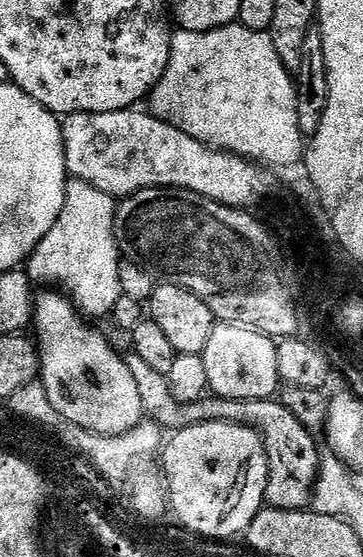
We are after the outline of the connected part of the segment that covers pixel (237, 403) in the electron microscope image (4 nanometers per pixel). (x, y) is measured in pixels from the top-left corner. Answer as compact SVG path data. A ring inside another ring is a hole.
M133 352L126 355L125 361L133 380L137 382L143 413L148 419L152 418L157 425L164 426L167 432L184 430L202 422L237 422L240 426L254 427L259 432L267 457L266 505L273 510L302 510L312 505L321 454L315 451L312 433L293 417L282 401L204 396L198 402L179 403L170 392L167 375L153 372L153 368L149 368L149 364L145 364L145 360Z

